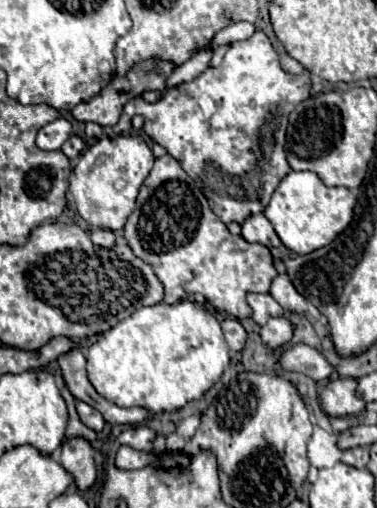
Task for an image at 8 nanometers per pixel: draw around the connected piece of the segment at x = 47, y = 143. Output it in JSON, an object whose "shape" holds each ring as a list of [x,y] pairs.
{"shape":[[[57,118],[43,126],[37,134],[37,146],[41,150],[59,150],[61,144],[69,138],[71,124],[65,118]]]}

